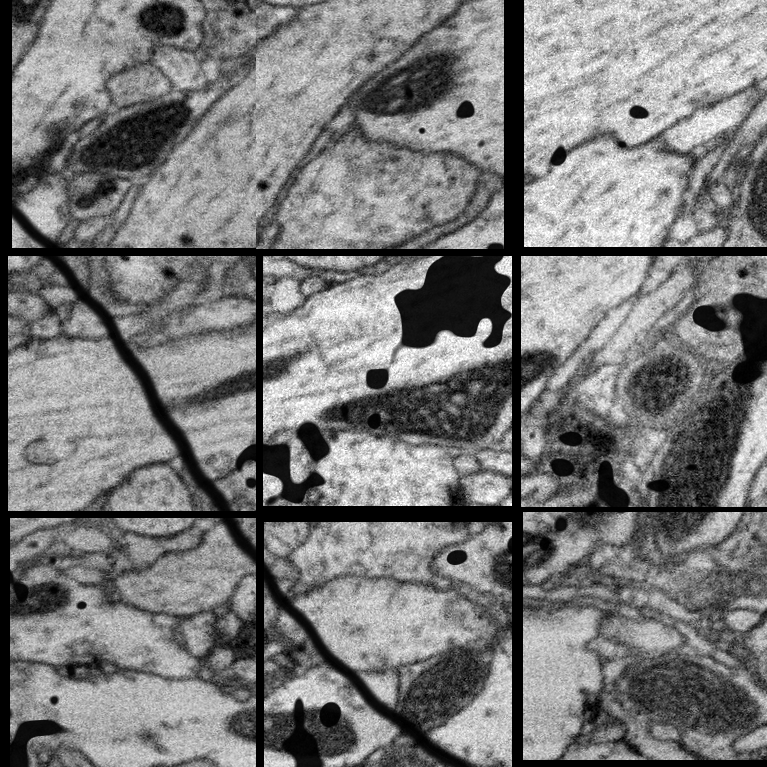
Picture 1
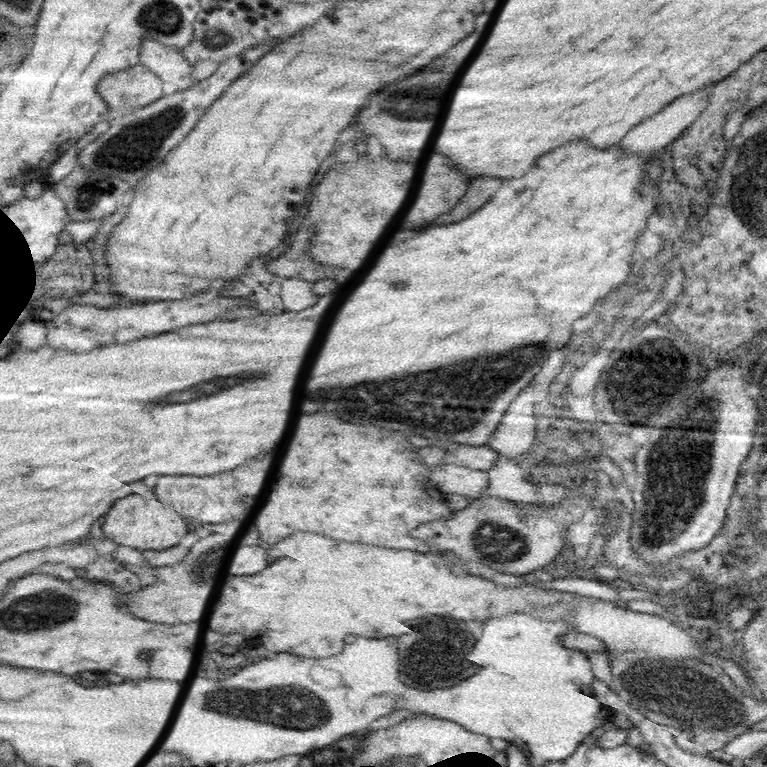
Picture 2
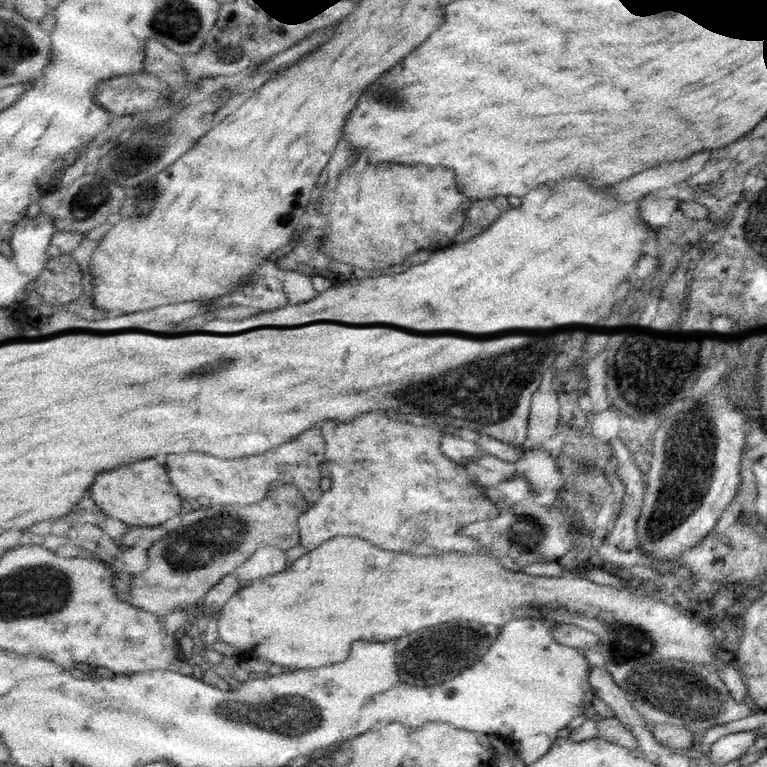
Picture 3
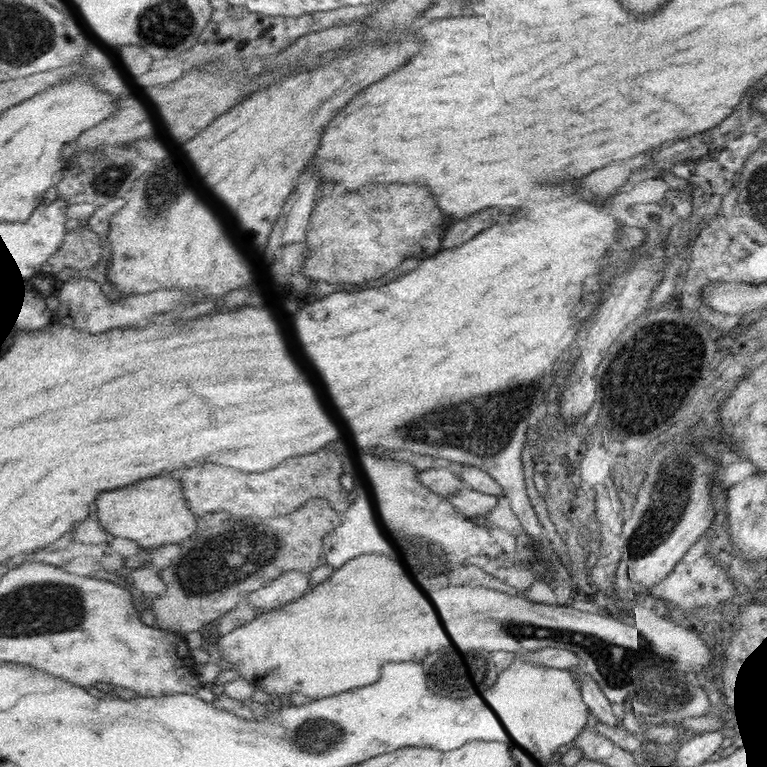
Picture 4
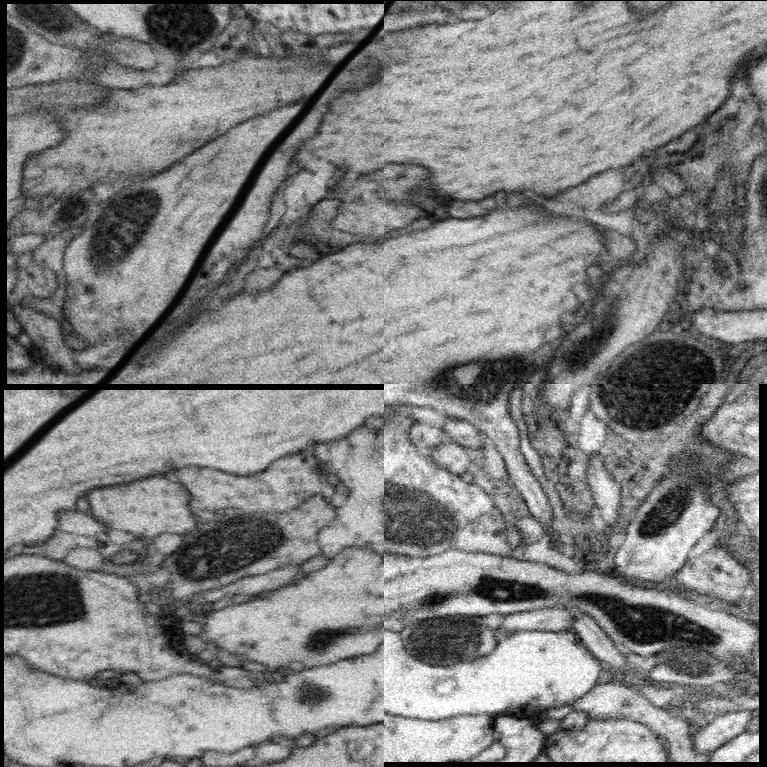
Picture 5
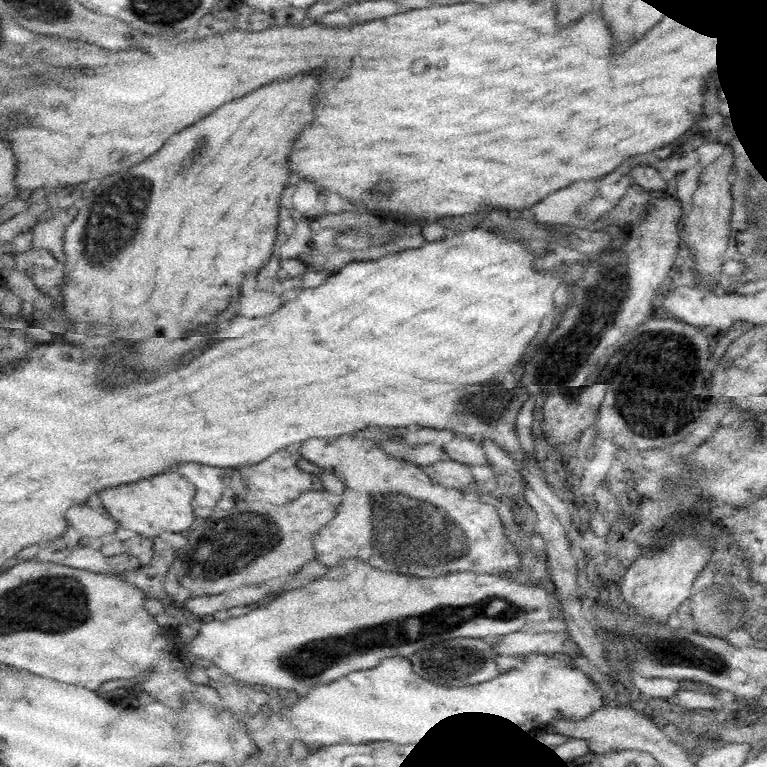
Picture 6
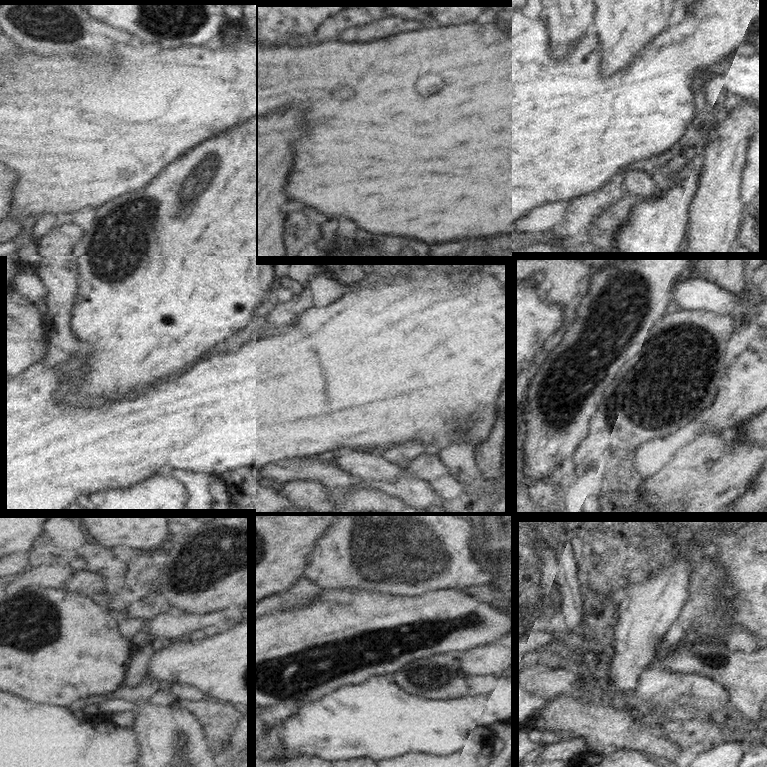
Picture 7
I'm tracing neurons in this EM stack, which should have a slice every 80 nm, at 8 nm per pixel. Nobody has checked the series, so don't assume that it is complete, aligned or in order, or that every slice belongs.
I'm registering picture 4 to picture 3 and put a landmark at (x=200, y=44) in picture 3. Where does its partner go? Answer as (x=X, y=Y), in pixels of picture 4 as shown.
(x=185, y=51)

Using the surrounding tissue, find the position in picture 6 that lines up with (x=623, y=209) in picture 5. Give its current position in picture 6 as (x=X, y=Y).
(x=610, y=208)

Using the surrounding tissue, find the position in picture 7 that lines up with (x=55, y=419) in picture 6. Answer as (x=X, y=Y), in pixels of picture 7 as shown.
(x=45, y=427)

